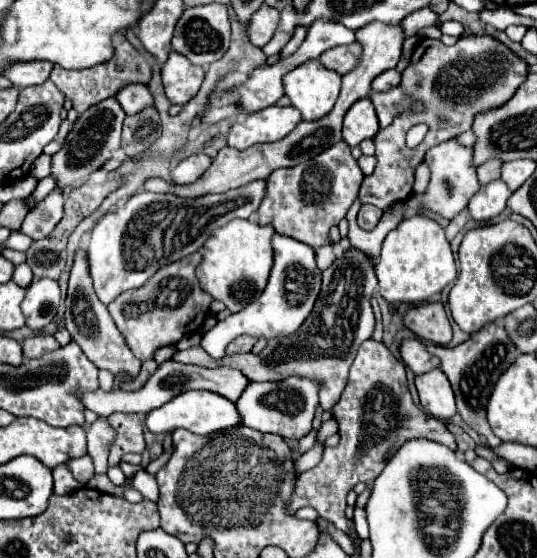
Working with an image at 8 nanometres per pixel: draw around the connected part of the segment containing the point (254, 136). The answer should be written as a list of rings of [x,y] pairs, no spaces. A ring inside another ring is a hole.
[[[268,106],[260,112],[246,116],[230,126],[228,146],[246,150],[260,142],[276,142],[288,136],[300,122],[300,112],[294,106]]]

